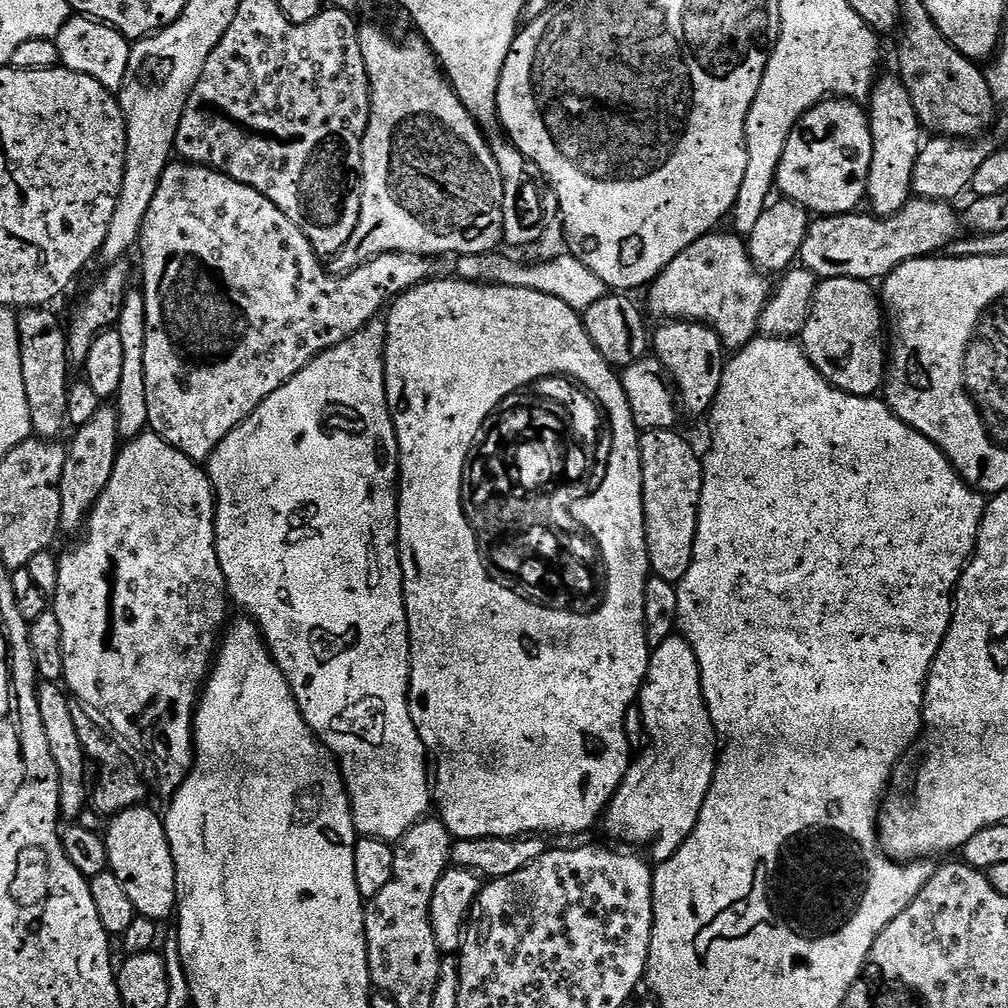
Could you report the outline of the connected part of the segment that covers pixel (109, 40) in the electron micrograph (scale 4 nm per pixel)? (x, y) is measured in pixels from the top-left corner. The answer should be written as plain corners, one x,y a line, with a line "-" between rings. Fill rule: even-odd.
69,15
67,22
58,30
55,38
60,55
60,64
78,74
94,78
107,92
119,93
122,82
126,82
126,66
130,66
132,44
118,28
91,20
89,16

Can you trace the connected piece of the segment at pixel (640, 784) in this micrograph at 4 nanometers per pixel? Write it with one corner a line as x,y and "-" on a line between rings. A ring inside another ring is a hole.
673,634
666,638
666,642
662,642
662,646
651,649
648,679
640,690
638,711
644,720
648,749
644,756
637,755
633,759
626,778
618,786
614,798
608,804
608,811
602,817
602,828
604,824
605,830
614,839
625,840
628,846
652,844
651,859
663,862
669,860
679,850
680,844
686,842
686,838
695,830
702,802
706,802
710,782
716,773
718,759
718,737
704,701
698,658
690,642
686,642
683,636

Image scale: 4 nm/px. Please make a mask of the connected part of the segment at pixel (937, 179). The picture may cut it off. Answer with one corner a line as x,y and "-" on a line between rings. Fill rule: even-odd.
933,135
928,138
932,140
925,139
914,166
913,193
921,200
956,202
963,192
967,193
971,189
974,174
978,174
978,166
982,166
990,154
998,151
998,144
991,135
983,138

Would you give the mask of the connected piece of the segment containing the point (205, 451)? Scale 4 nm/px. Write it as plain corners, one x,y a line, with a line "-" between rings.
169,162
166,166
162,182
158,182
154,202
150,202
150,210
146,210
146,218
142,222
138,241
139,252
140,260
144,263
142,291
146,302
146,403
150,409
148,428
166,442
170,442
174,450
182,450
186,458
197,462
207,462
214,454
218,442
222,442
222,438
226,438
230,430
234,430
243,420
250,418
250,414
254,414
254,410
263,400
270,398
270,394
274,394
278,386
290,382
290,378
294,378
294,374
301,372
311,360
318,358
318,354
346,342
346,338
358,334
358,330
362,330
369,320
383,313
386,305
395,301
396,297
409,292
426,280
443,277
447,273
444,271
450,268
449,261
439,256
391,252
358,266
352,272
337,274
326,267
325,261
317,256
306,234
302,234
302,230
298,230
298,226
294,226
294,222
290,222
290,218
286,218
286,214
282,214
282,210
278,210
278,206
274,206
270,198
230,178
225,172
205,168
203,164
187,162

